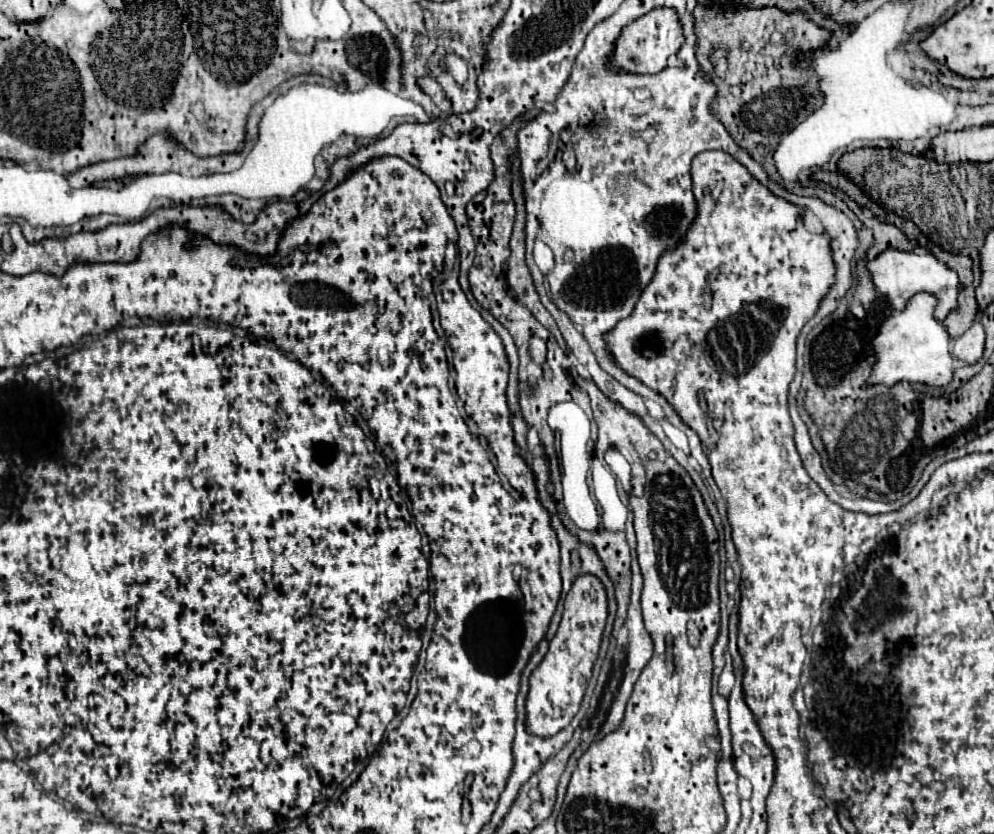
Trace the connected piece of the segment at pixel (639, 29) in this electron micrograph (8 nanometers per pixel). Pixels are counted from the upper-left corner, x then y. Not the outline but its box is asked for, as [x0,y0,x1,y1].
[608,8,684,74]

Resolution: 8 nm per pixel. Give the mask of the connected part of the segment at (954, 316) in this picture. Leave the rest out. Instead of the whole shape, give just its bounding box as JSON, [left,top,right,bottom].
[942,294,976,338]

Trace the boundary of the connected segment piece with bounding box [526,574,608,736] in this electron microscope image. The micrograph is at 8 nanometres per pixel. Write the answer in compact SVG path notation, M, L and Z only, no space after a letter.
M580 574L566 596L562 622L550 642L550 650L530 676L530 692L526 698L526 728L530 734L552 736L572 722L580 708L584 690L592 678L592 666L598 658L606 620L608 598L602 582L594 574Z

